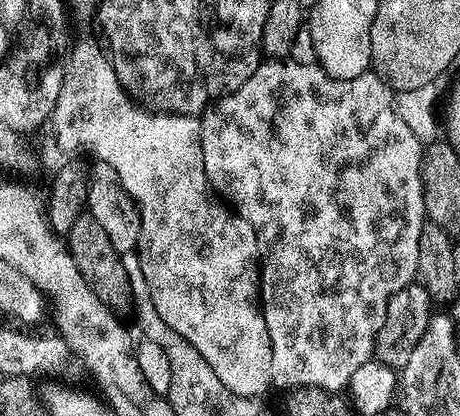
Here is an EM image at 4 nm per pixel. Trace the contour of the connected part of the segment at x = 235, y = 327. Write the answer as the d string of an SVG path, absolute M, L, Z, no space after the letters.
M82 38L79 42L77 39L73 43L66 62L64 84L60 88L60 100L56 100L56 108L52 115L53 141L57 143L57 146L62 149L66 156L78 156L83 153L81 150L87 150L92 156L91 159L104 161L105 164L116 170L116 174L122 182L123 191L133 199L139 210L142 227L140 228L136 251L140 266L144 270L145 279L148 280L148 287L151 289L151 300L155 304L157 312L163 317L164 323L168 324L168 327L174 329L185 340L188 340L188 343L192 344L204 356L204 360L211 366L212 372L216 372L224 387L242 397L257 399L258 394L264 393L269 386L272 386L274 377L272 376L272 344L268 336L266 321L262 315L260 301L260 255L258 253L256 232L252 228L252 224L248 224L248 220L235 216L225 205L219 204L213 197L210 197L211 199L206 198L208 183L204 172L202 145L200 144L201 121L197 117L188 114L163 114L148 110L145 106L135 102L120 84L120 80L114 71L114 64L109 57L102 56L102 58L98 58L101 52L103 55L103 47L101 50L90 38Z

